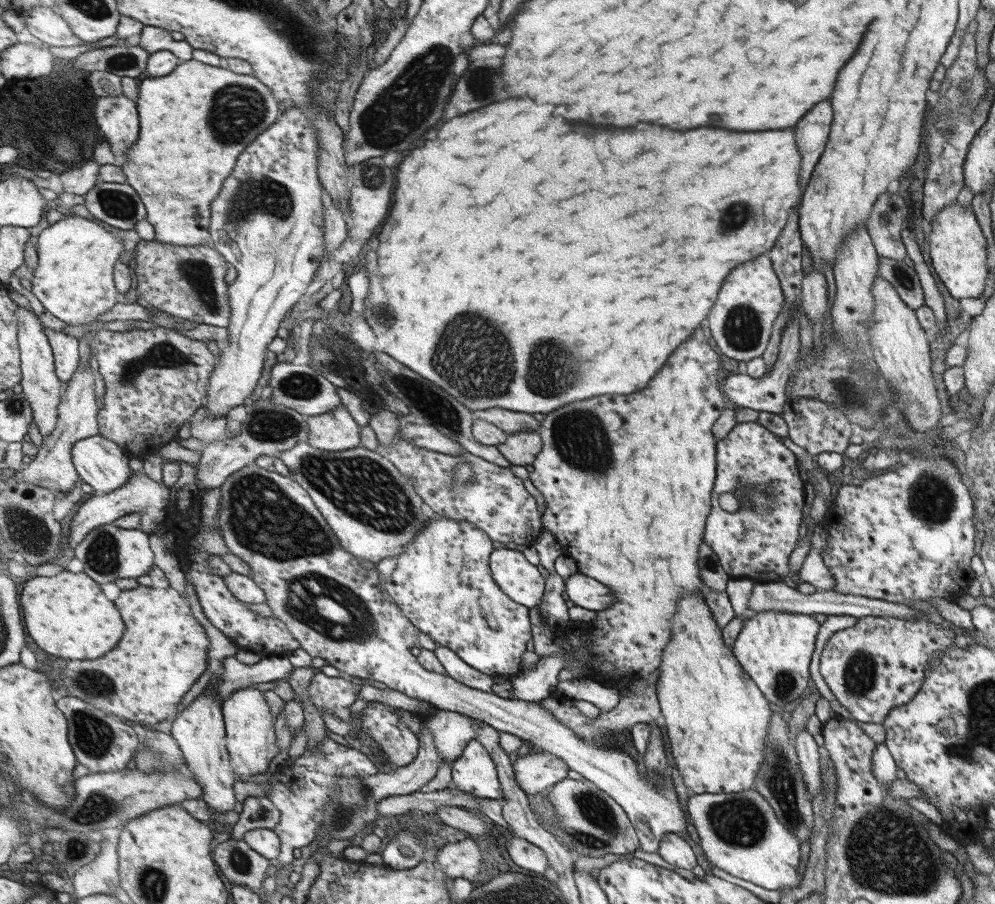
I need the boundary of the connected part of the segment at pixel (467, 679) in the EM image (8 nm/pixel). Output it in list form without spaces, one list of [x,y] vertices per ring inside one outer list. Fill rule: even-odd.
[[[437,646],[434,652],[444,663],[446,668],[444,674],[447,677],[456,679],[457,682],[464,683],[466,686],[474,687],[476,690],[491,692],[492,685],[495,684],[494,678],[471,668],[454,651],[444,646]]]

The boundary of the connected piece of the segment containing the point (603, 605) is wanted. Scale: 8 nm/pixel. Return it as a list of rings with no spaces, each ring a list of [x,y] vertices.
[[[580,572],[565,580],[564,594],[568,595],[575,606],[590,611],[604,611],[614,605],[616,596],[612,596],[610,592],[613,594],[605,583],[598,582],[597,579]]]

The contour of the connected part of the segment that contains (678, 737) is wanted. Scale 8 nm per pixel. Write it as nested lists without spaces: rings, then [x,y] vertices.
[[[699,590],[699,592],[693,592],[693,594],[685,594],[685,596],[682,596],[681,600],[678,601],[677,615],[672,619],[672,632],[673,639],[669,645],[666,646],[664,656],[661,660],[662,674],[656,674],[656,676],[658,676],[657,697],[660,699],[661,711],[665,717],[664,725],[672,745],[672,755],[684,779],[684,784],[691,794],[730,794],[754,788],[758,771],[761,769],[765,759],[766,738],[768,736],[768,729],[770,728],[772,710],[770,710],[770,706],[768,706],[768,699],[762,696],[760,688],[757,687],[756,683],[752,682],[748,672],[744,670],[739,659],[733,654],[733,648],[730,648],[730,646],[727,646],[725,643],[724,634],[720,634],[720,628],[718,628],[718,624],[712,620],[712,612],[708,610],[708,606],[706,606],[706,602],[704,602],[704,598],[702,598],[702,591]]]

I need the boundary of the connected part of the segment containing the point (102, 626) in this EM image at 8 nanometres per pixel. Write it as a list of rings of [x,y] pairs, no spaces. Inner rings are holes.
[[[64,570],[54,578],[38,576],[26,584],[22,604],[26,610],[26,624],[30,634],[36,638],[36,642],[50,654],[58,654],[60,658],[70,660],[96,660],[112,652],[126,634],[126,622],[122,618],[122,612],[118,610],[116,602],[112,602],[106,592],[102,590],[102,584],[96,582],[86,572],[76,573]]]

